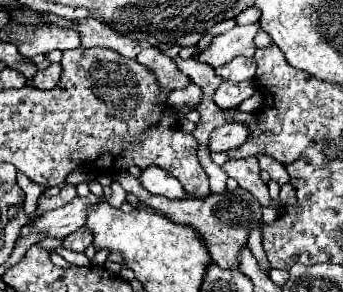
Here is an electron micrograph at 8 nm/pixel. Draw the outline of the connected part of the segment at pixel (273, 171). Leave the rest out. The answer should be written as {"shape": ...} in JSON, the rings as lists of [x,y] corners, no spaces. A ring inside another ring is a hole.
{"shape":[[[259,159],[259,165],[263,171],[267,171],[271,175],[271,179],[275,179],[279,185],[289,183],[289,175],[285,171],[285,167],[281,167],[281,163],[273,161],[273,159]]]}

